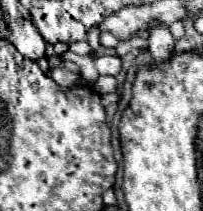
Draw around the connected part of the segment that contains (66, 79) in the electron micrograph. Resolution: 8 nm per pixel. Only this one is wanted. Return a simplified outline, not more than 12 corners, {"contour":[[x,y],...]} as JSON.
{"contour":[[67,69],[49,73],[61,87],[73,87],[79,77]]}

